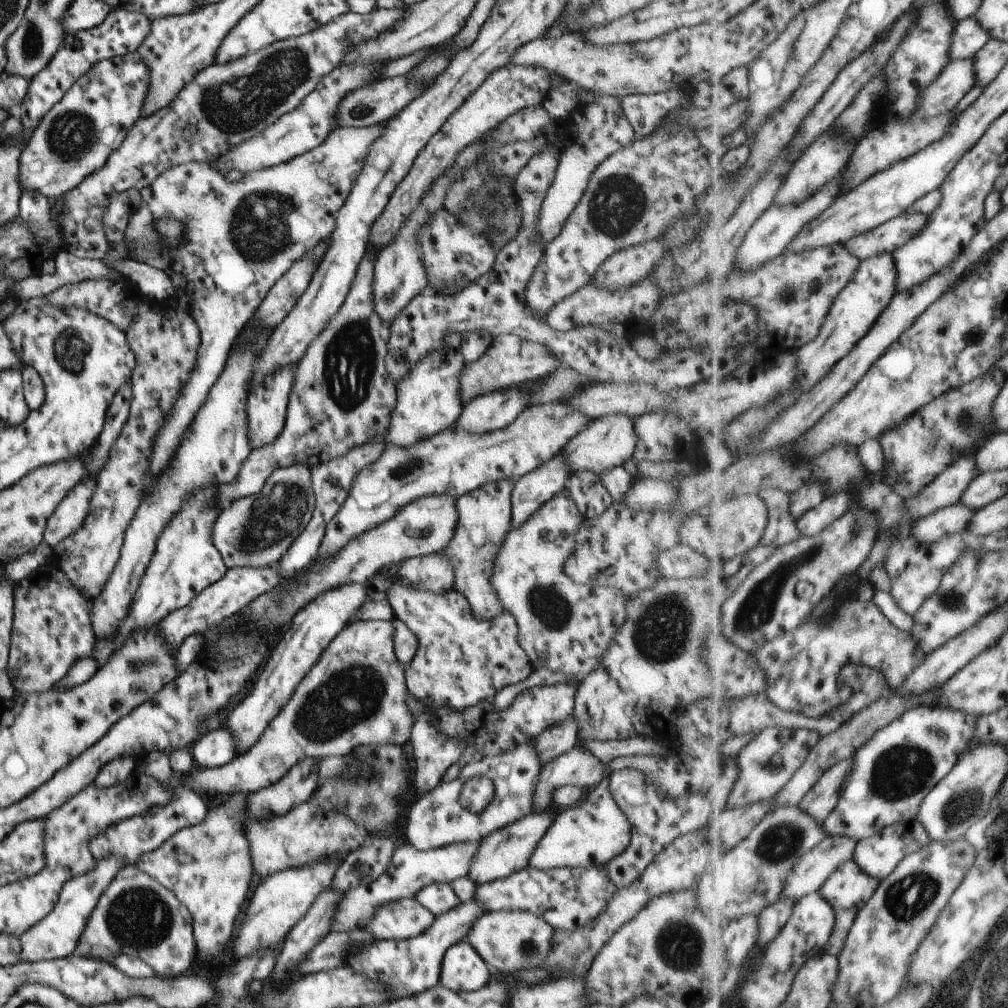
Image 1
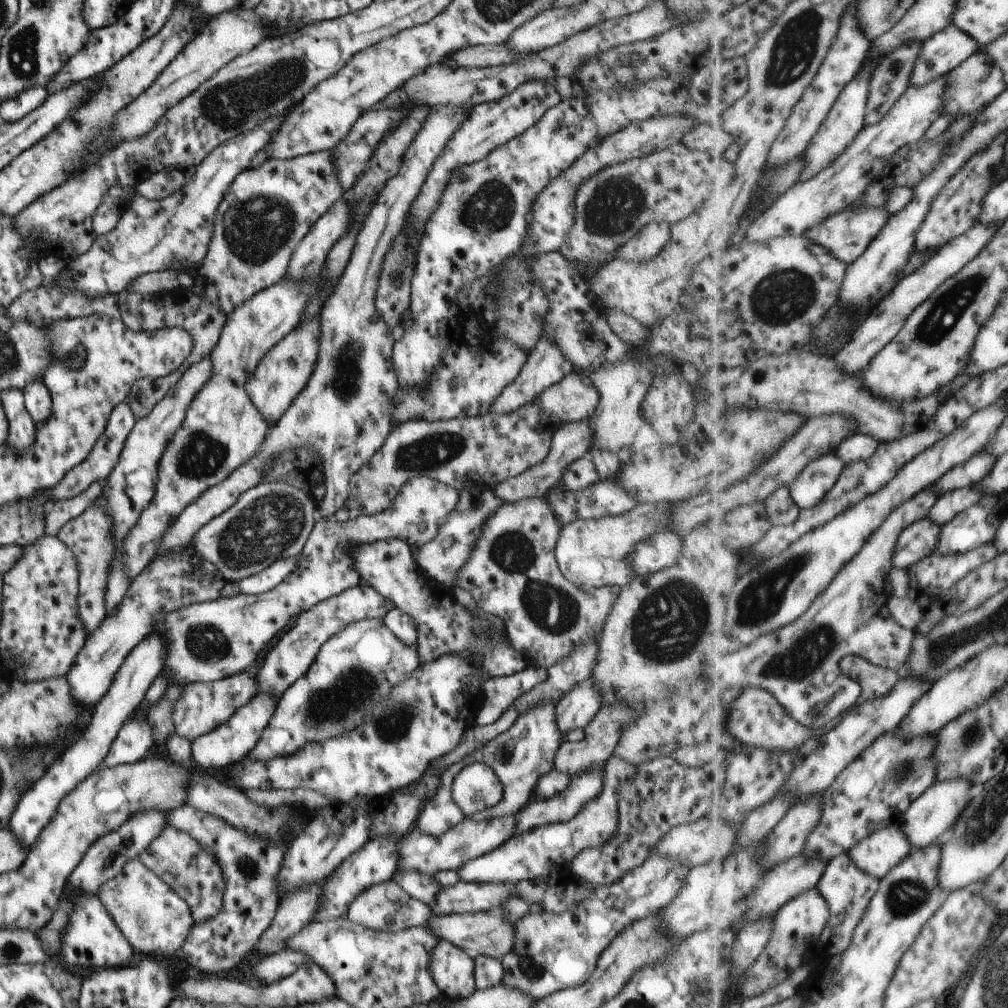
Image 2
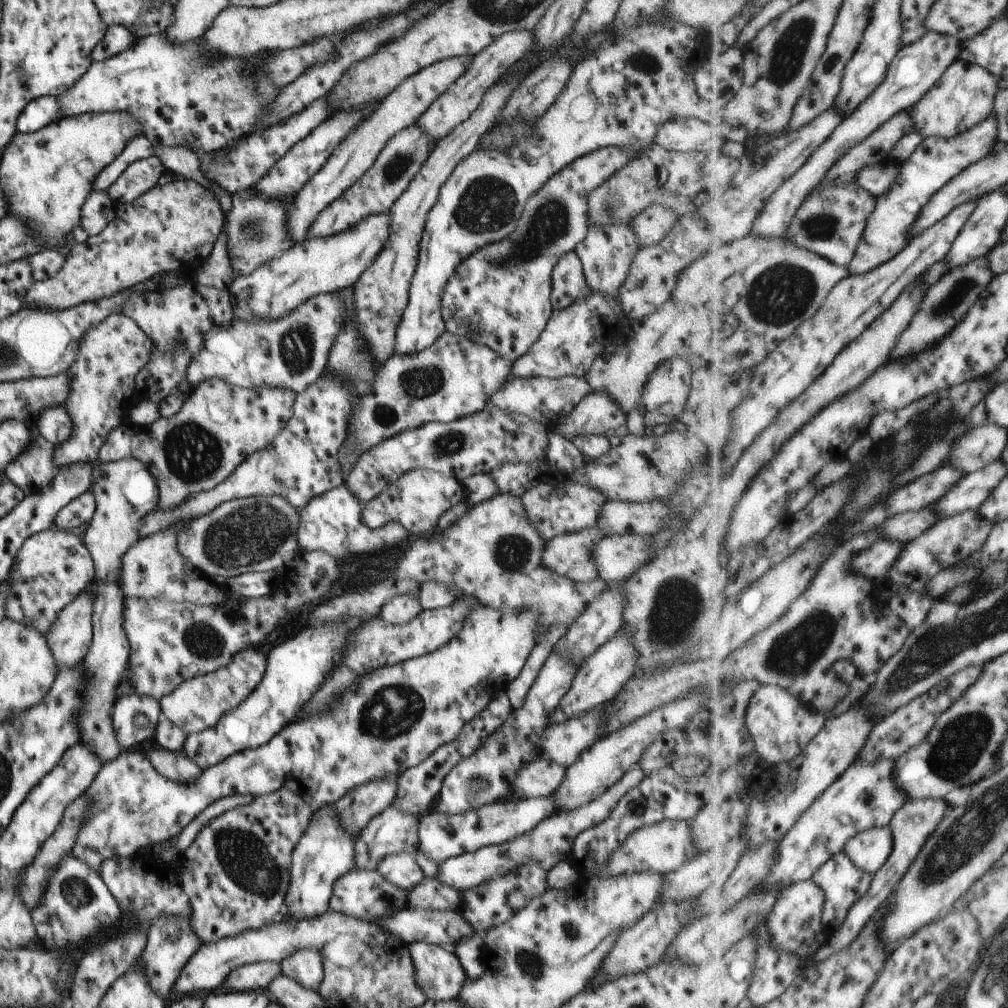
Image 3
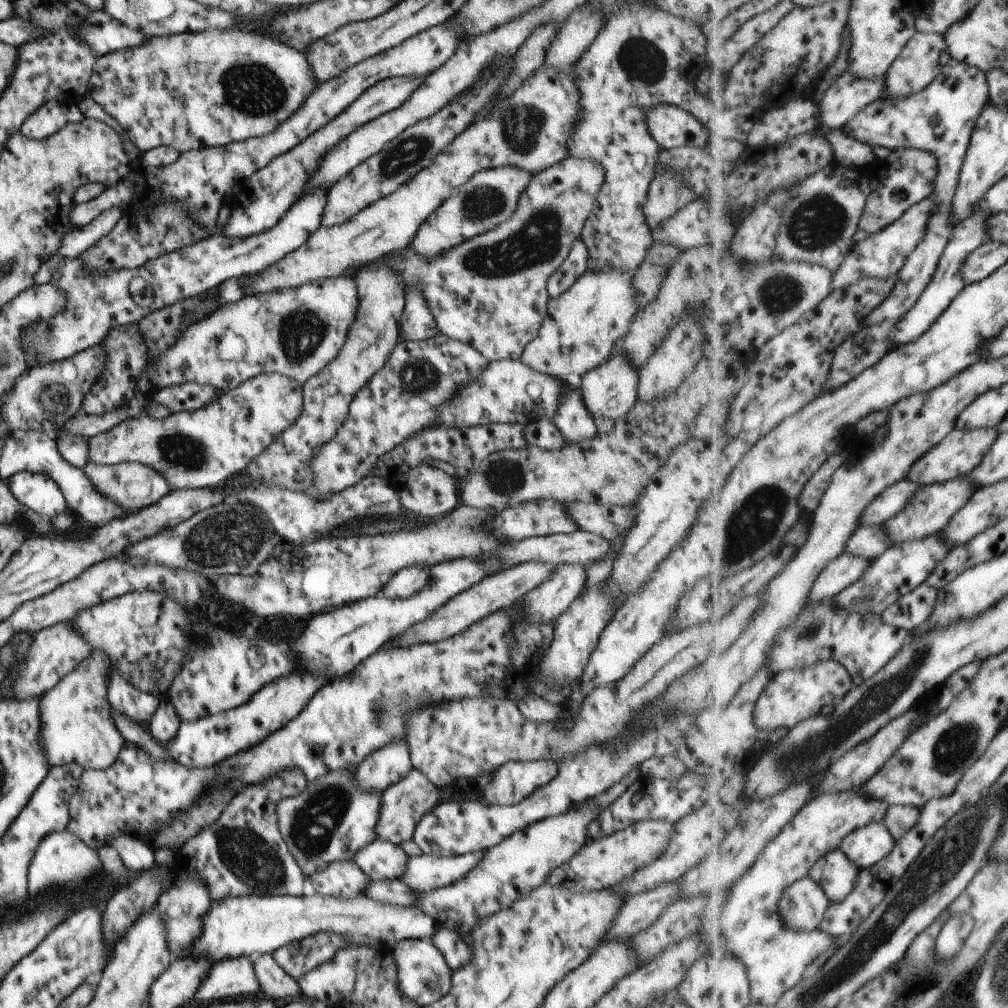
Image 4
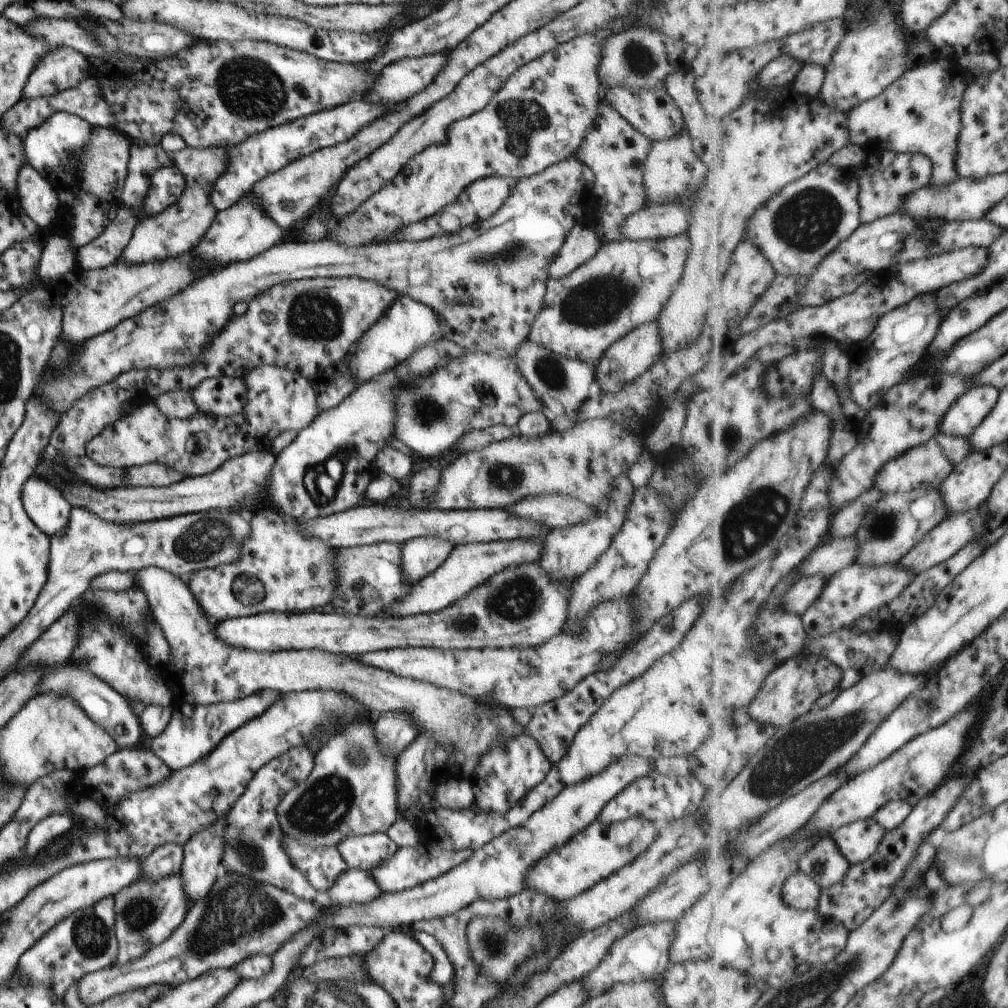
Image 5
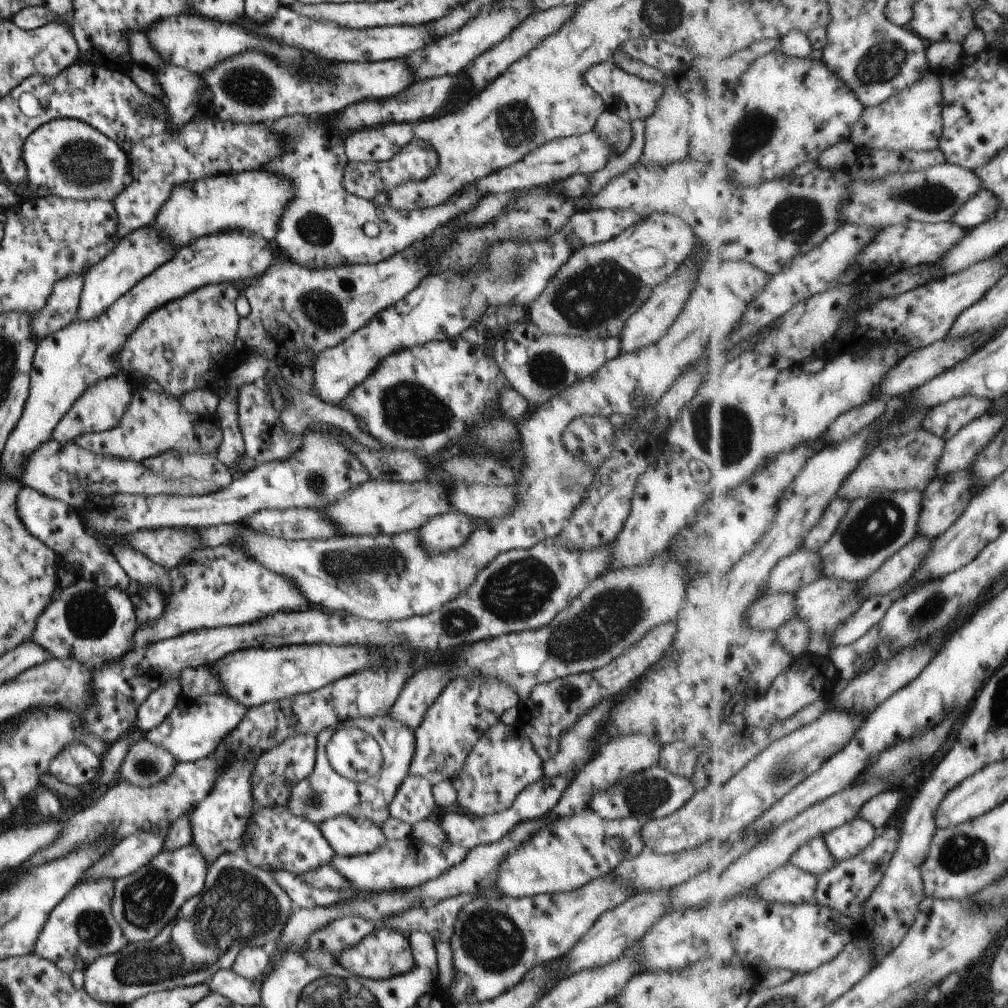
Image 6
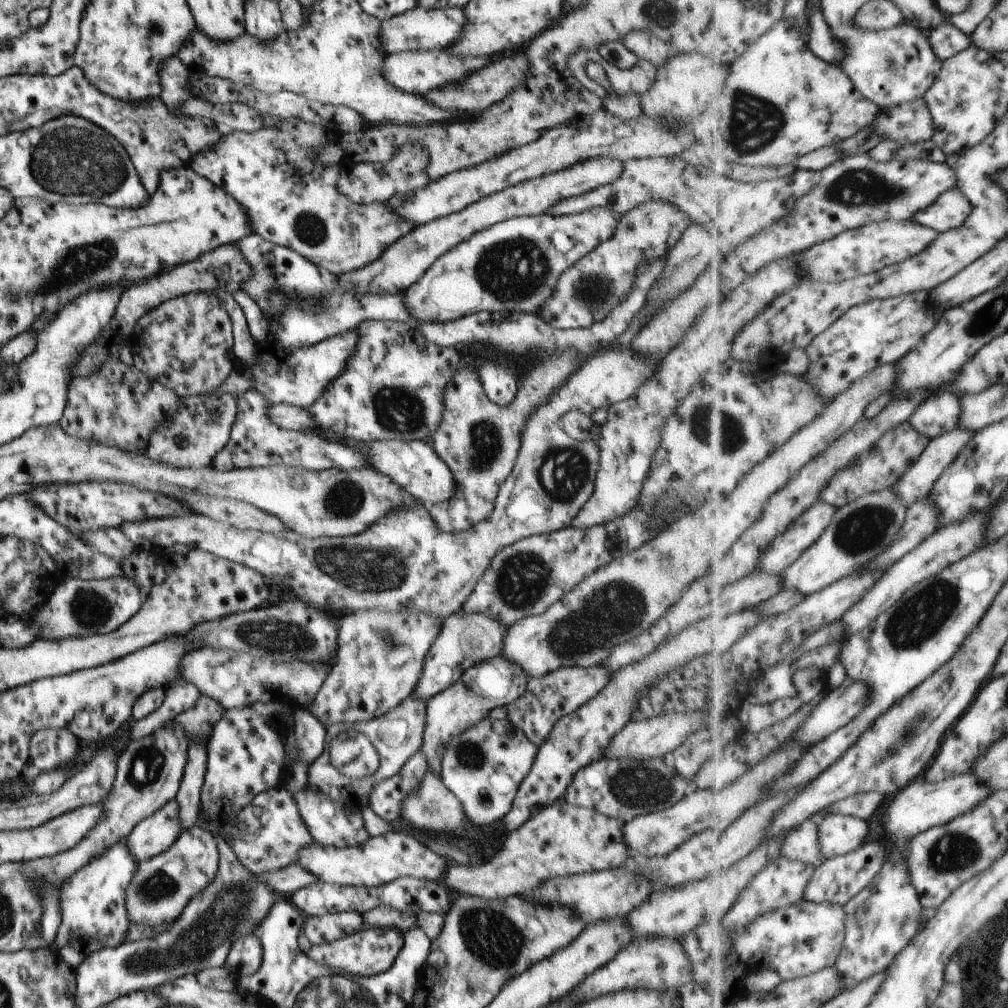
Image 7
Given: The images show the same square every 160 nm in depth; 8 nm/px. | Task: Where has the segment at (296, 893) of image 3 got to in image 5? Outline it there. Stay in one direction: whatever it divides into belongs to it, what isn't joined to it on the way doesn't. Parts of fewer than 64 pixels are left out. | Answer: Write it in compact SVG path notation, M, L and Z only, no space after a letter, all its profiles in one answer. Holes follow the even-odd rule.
M367 719L350 723L341 732L329 736L317 747L309 776L279 799L275 814L280 831L295 842L313 848L336 847L350 836L385 833L398 814L394 760L395 757L380 748L375 740L373 723Z

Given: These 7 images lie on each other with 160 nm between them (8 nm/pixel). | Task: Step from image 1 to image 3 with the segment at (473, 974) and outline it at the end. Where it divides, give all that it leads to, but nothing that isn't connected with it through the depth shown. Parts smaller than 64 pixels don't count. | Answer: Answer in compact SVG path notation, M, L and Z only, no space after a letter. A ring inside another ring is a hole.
M425 941L407 946L416 983L428 1000L437 1002L457 998L466 974L453 950Z

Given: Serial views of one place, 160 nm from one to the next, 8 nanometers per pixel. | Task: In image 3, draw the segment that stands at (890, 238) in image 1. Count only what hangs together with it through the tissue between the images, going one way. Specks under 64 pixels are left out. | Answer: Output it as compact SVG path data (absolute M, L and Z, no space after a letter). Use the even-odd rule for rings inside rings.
M858 182L847 186L825 189L823 186L809 194L788 228L786 238L797 246L807 247L831 262L848 267L857 255L859 243L866 232L868 221L875 212L878 200Z

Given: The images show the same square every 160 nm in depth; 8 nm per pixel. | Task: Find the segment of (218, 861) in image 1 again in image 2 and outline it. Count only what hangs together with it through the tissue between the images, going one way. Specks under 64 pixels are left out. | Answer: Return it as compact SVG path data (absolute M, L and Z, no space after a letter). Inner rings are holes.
M165 826L136 859L183 899L195 923L204 923L222 909L225 886L222 868L216 858L204 851L190 834Z

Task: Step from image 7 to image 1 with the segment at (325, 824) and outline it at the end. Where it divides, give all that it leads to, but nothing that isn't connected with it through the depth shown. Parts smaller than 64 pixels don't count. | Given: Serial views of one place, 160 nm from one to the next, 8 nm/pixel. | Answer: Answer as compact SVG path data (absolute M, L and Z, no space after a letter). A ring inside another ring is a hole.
M431 883L424 886L414 899L434 917L454 909L461 903L455 896L450 883Z

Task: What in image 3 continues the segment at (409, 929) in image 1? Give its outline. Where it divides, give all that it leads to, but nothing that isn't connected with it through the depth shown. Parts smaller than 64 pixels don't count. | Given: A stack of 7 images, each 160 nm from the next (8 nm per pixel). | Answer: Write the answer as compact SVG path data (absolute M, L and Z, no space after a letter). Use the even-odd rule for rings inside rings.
M376 870L347 871L334 882L328 908L368 923L377 923L390 915L393 916L394 910L401 911L407 908L407 898L404 890L387 882Z

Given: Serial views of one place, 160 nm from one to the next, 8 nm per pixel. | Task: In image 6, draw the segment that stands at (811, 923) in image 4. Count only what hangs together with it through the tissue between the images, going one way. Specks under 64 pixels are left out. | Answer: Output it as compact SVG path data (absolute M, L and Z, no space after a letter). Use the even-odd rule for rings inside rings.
M789 862L767 876L755 892L769 902L800 905L815 901L818 879L812 872Z

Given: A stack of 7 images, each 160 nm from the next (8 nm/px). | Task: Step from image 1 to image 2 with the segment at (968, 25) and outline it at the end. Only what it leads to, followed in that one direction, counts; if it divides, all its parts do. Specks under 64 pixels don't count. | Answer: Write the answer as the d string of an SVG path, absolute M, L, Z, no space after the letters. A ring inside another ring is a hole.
M949 25L941 33L934 34L922 43L922 52L915 65L911 85L923 86L935 77L949 75L980 48L977 39L969 33L957 25Z

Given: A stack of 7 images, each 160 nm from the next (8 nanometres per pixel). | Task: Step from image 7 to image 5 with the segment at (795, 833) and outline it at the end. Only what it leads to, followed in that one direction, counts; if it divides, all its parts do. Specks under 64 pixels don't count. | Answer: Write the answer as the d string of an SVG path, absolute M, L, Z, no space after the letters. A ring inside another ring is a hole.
M832 837L819 840L818 844L800 859L799 864L801 870L814 878L823 889L829 889L833 885L839 885L845 881L852 867Z

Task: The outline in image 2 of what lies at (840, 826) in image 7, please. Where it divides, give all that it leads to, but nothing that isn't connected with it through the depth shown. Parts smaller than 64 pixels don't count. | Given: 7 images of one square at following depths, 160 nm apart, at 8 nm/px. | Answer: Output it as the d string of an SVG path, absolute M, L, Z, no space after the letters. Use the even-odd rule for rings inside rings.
M896 821L883 830L875 831L849 851L853 862L867 874L885 878L901 861L914 852L912 842Z

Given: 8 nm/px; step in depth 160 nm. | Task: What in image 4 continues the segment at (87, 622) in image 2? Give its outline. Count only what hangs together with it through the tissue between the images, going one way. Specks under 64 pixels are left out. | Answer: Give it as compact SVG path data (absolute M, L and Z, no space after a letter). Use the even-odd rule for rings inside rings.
M69 621L59 622L59 624L39 630L32 637L29 650L25 654L25 660L19 666L19 674L13 680L15 686L9 684L11 698L21 700L21 698L33 698L33 696L44 694L51 686L55 686L61 680L61 676L65 676L81 660L85 660L89 650L91 650L91 646L81 638L81 634L77 634L77 630L71 628Z

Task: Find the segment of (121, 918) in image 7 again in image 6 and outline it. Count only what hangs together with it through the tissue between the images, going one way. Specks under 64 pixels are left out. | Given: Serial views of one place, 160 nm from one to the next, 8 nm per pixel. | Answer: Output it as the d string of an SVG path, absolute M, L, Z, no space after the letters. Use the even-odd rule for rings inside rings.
M109 879L81 881L49 913L39 931L31 954L52 962L63 974L83 971L96 958L112 955L127 944L120 928L110 913L114 883Z

